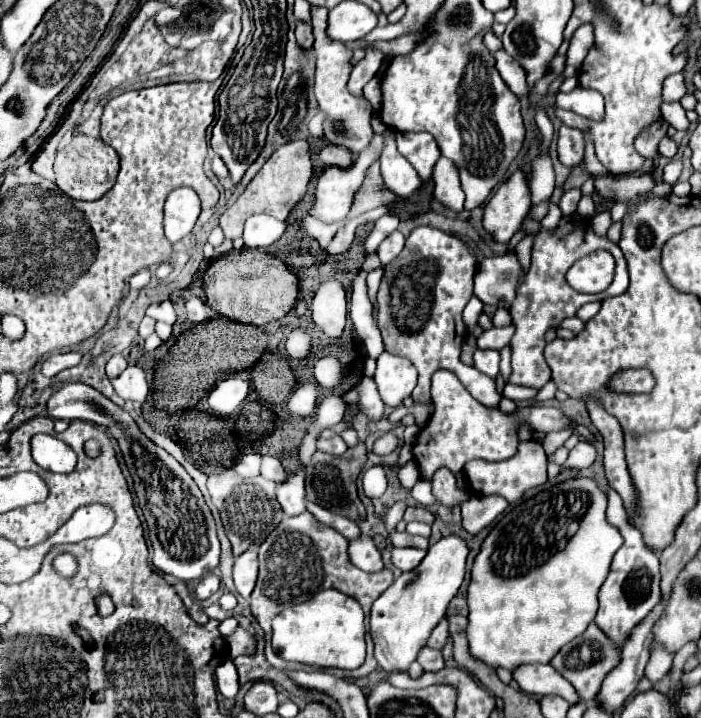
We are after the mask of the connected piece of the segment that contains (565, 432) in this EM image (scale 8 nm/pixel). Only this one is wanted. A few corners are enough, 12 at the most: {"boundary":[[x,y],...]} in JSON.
{"boundary":[[570,429],[548,433],[542,441],[546,453],[562,447],[572,435]]}

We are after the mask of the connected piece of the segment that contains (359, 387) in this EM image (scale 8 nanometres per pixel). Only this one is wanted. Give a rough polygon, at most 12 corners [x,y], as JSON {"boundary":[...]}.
{"boundary":[[373,378],[356,385],[358,407],[368,421],[384,417]]}

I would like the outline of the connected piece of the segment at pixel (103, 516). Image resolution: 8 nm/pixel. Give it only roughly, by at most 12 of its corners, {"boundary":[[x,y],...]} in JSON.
{"boundary":[[106,505],[78,509],[54,535],[76,543],[110,531]]}

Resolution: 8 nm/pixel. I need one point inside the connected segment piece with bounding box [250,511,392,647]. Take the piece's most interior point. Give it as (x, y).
(301, 556)

